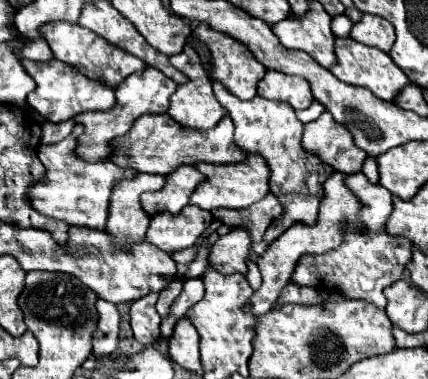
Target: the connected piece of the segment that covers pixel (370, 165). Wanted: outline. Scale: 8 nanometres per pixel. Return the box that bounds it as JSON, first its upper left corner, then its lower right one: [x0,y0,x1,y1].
[362,157,378,182]

